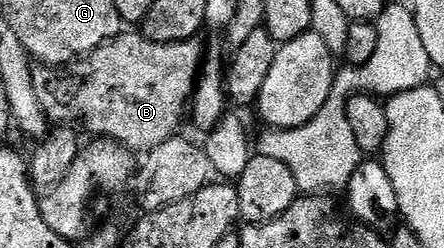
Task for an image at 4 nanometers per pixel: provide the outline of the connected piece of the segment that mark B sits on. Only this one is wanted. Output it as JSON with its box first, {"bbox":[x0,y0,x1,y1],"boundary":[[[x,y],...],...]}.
{"bbox":[32,30,204,154],"boundary":[[[124,30],[114,40],[108,40],[74,61],[75,72],[70,72],[72,69],[67,66],[32,67],[33,90],[37,92],[37,102],[41,104],[48,121],[59,126],[71,126],[76,123],[74,120],[83,120],[84,126],[92,132],[92,137],[115,140],[124,148],[131,149],[132,153],[146,154],[161,146],[161,142],[172,140],[180,131],[183,116],[185,120],[188,115],[195,86],[201,75],[201,61],[204,59],[203,48],[199,43],[198,39],[168,44],[153,42],[145,38],[142,31]]]}

